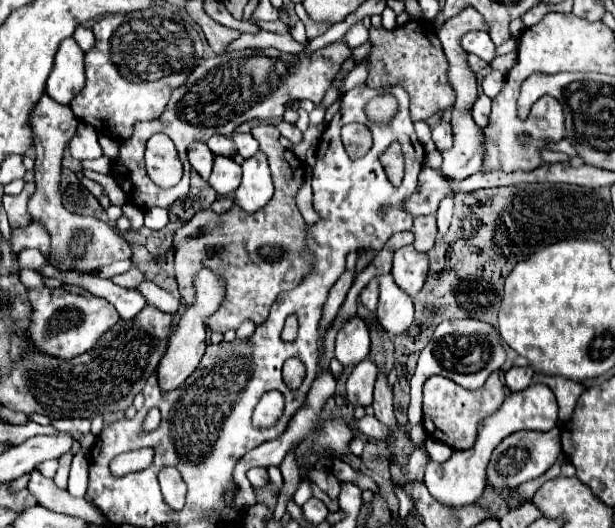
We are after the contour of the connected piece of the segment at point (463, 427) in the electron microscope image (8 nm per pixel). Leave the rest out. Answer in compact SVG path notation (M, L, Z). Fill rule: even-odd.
M491 373L489 379L485 381L485 385L477 391L465 389L447 377L433 375L423 385L425 429L427 429L429 437L433 437L435 441L445 441L445 443L453 445L453 449L471 449L475 445L475 439L477 439L479 423L485 417L493 415L501 407L503 401L505 401L505 391L503 391L503 383L501 383L497 373ZM429 419L435 423L437 429L429 429Z

